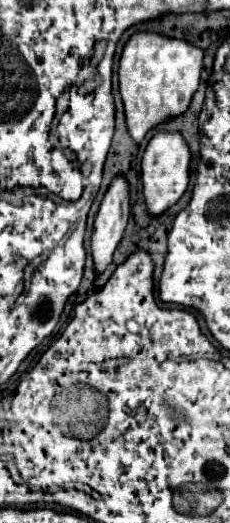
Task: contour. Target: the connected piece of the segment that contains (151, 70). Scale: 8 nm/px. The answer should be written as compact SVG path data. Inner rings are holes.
M139 32L131 36L119 62L119 92L125 106L127 130L135 144L141 144L145 134L157 124L187 112L191 98L199 88L201 68L203 50L185 40L167 38L155 32Z

